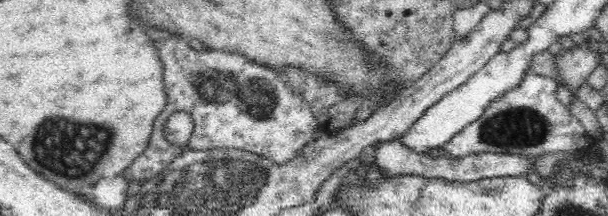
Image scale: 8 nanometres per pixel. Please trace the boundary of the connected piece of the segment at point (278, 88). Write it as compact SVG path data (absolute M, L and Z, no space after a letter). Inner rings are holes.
M165 34L165 41L157 43L159 57L163 61L165 69L165 93L167 95L167 106L155 119L152 135L149 139L147 149L123 171L123 177L128 181L145 181L158 176L169 162L179 157L185 150L207 150L207 149L238 149L242 152L255 153L279 165L293 161L301 155L301 149L316 140L317 120L309 105L275 72L255 61L249 61L238 53L227 53L221 50L194 50L187 44L187 40L175 35ZM175 111L190 113L193 118L194 130L191 139L185 147L171 144L165 138L165 123Z

